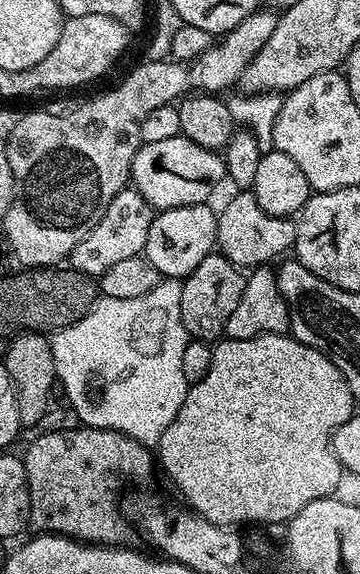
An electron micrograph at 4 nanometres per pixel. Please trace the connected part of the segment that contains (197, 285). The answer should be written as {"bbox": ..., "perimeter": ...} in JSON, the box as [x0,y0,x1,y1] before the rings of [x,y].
{"bbox":[181,251,246,342],"perimeter":[[[220,251],[209,253],[191,274],[181,280],[181,313],[183,326],[190,337],[195,340],[217,342],[225,336],[225,327],[235,310],[239,306],[239,298],[243,298],[246,273],[236,264],[222,256]]]}

